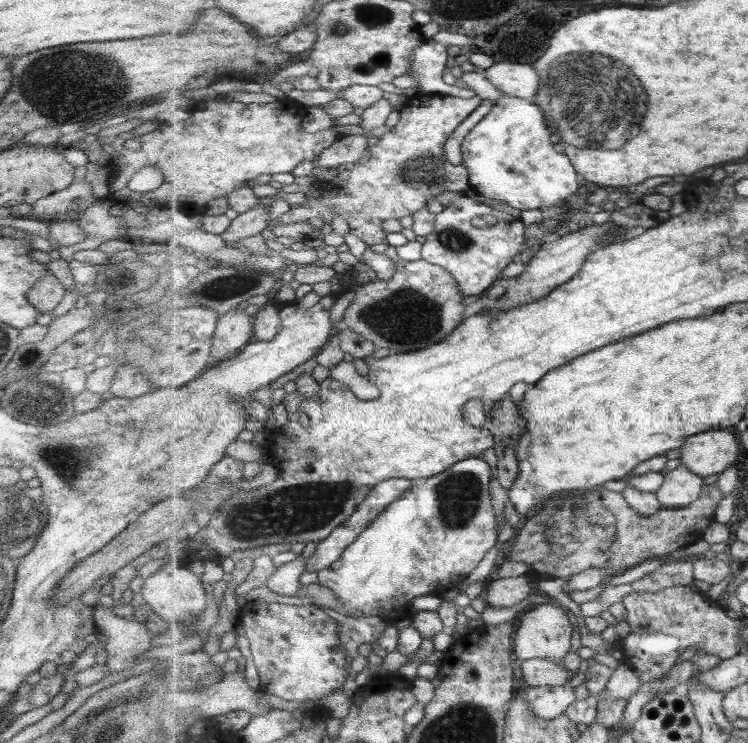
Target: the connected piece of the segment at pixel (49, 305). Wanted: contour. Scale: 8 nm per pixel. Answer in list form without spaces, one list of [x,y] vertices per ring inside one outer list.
[[[49,273],[30,288],[27,299],[41,315],[53,311],[62,302],[66,291],[56,276]]]

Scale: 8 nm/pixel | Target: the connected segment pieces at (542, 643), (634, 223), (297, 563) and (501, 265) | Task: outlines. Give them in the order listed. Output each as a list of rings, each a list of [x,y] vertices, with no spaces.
[[[553,604],[536,605],[521,618],[521,625],[516,629],[516,654],[522,662],[548,658],[566,668],[563,660],[574,648],[570,638],[574,638],[574,622],[570,621],[570,614],[566,610]]]
[[[643,202],[619,209],[608,216],[620,228],[644,227],[646,230],[654,229],[671,220],[672,214],[668,211],[653,210]]]
[[[300,555],[296,560],[281,565],[267,585],[278,594],[298,597],[304,587],[300,578],[307,570],[307,560]]]
[[[472,198],[453,201],[436,218],[435,232],[427,237],[423,248],[423,260],[450,271],[465,296],[485,293],[526,251],[528,226],[521,218]]]

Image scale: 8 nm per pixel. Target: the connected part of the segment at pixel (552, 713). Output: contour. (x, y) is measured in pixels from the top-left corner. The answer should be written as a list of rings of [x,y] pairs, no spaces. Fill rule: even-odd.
[[[570,686],[528,687],[528,702],[532,712],[542,719],[556,719],[564,716],[568,708],[578,701],[576,688]]]

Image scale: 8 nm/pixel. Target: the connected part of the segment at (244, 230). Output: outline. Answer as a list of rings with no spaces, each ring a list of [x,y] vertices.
[[[260,204],[260,207],[241,214],[233,220],[231,228],[223,235],[224,239],[234,243],[258,234],[263,235],[271,227],[270,210],[270,206]]]

